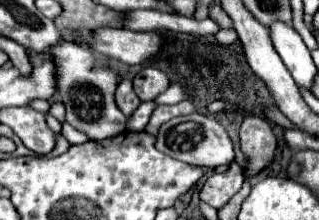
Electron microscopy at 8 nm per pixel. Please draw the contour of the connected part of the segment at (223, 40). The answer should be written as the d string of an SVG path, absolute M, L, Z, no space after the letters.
M225 29L225 31L217 31L217 33L215 33L215 41L213 41L213 43L219 43L219 47L225 49L225 47L231 45L235 39L237 39L237 33L235 33L233 29L229 29L229 31Z

